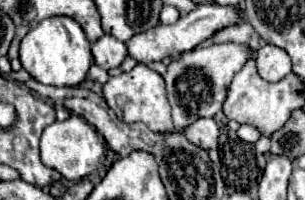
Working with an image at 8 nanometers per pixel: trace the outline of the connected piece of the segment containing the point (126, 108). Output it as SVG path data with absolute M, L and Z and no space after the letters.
M136 64L130 72L122 72L120 76L110 78L104 84L104 98L124 122L144 122L154 132L166 132L172 126L164 78L158 72L150 70L146 64Z

